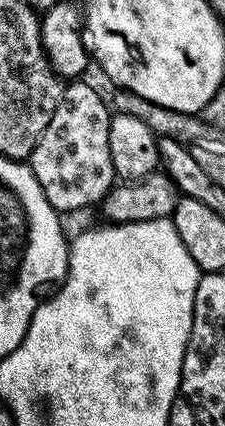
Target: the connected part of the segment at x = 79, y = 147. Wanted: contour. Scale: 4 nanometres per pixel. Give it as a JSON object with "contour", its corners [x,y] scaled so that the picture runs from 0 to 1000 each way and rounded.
{"contour":[[[378,188],[311,190],[276,209],[262,254],[244,254],[227,291],[209,291],[147,364],[120,373],[156,423],[173,423],[173,441],[191,441],[191,460],[258,498],[360,493],[427,474],[436,481],[511,434],[493,347],[476,338],[489,275],[471,232],[449,232],[444,216]]]}

